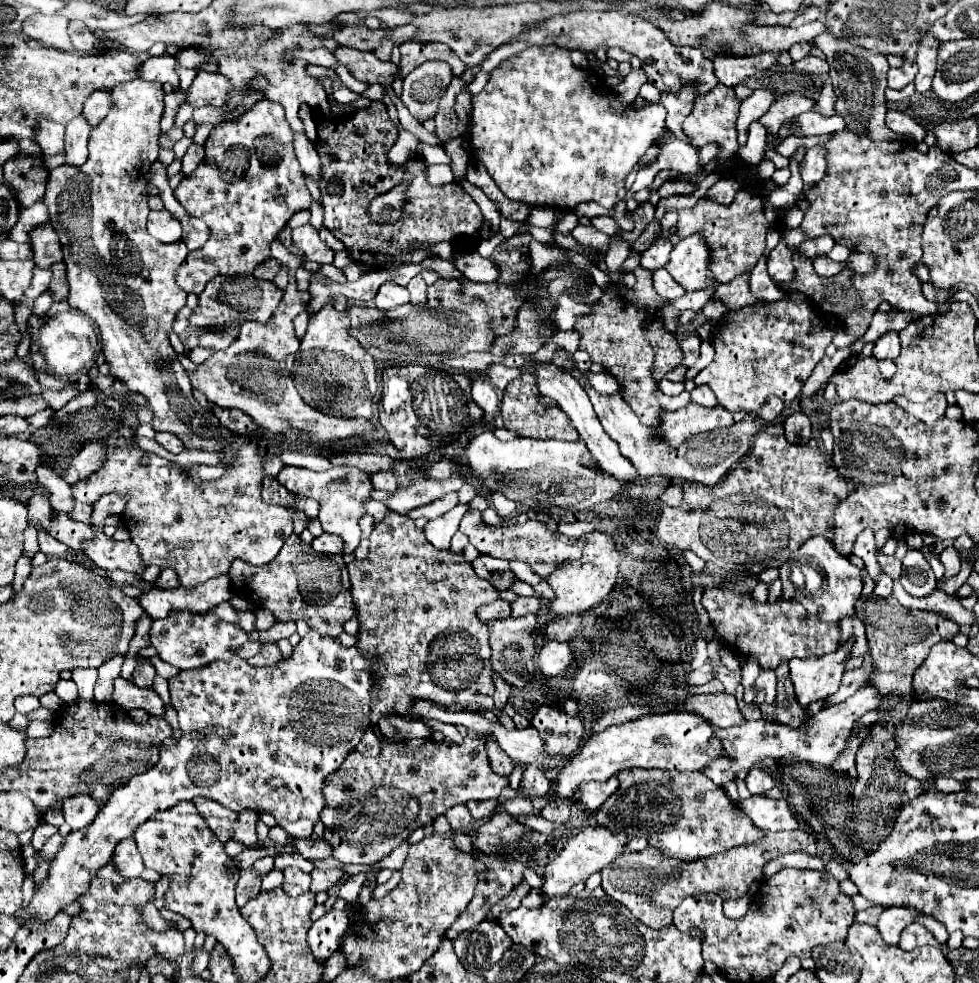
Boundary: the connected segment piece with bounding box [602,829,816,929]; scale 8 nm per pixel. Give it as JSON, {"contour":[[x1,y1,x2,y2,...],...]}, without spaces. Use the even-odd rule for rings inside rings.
{"contour":[[806,829,774,835,766,833,764,841,760,841,758,845,742,845,742,849,730,849,726,853,710,855,694,863,662,857,662,853,654,847,648,847,640,853,626,851,602,871,602,889,612,899,626,905,632,915,638,917,638,921,646,923,650,929,662,929,672,923,672,911,684,901,686,895,716,893,722,899,738,899,748,891,754,879,762,877,762,867,768,861,792,851,816,855,816,839,812,837,812,833,808,833]]}

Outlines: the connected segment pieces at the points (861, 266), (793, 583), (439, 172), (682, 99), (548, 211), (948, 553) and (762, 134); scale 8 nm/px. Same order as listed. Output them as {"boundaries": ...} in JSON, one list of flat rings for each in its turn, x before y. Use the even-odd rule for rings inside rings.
{"boundaries":[[[853,251,847,259,849,269,863,275,873,273,875,270,875,258,870,253,858,253]],[[824,537,808,539,798,551,790,555,790,561,780,567,782,599,802,603,810,613,820,613,826,623,838,623,844,617,854,617,854,603,862,593,860,569,840,555]],[[430,165,428,167,428,181,430,181,430,185,452,183,454,181,452,169,448,165]],[[690,83,682,85,682,89,678,89,676,93,670,93,670,91,660,93,660,103,668,111,668,115,666,115,666,127,674,135,678,135,678,139,682,139,682,141,686,141,686,137,682,137,682,121,692,111,694,99,696,99,696,89]],[[532,207,532,213,530,213,528,221,530,221,532,225,550,229,550,227,552,227,552,215,556,215,552,207]],[[954,547,942,549,940,561,942,561,944,567,946,567,946,577,952,577,952,575,956,575,956,573,960,571,960,555,958,555,958,551,956,551]],[[753,122,746,144,738,150,738,157,748,165,758,166,767,148,766,135,766,129,759,122]]]}

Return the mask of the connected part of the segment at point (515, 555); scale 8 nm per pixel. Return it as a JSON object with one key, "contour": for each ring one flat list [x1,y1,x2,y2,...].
{"contour":[[468,511,460,523,460,531,470,537,470,543,480,553,486,553,486,555,492,555,498,559,506,559,506,561,512,561,512,559,524,561,532,567,534,573,540,575,542,581,546,581,550,577,552,569,556,569,556,565,560,565,562,561,580,559,582,547,586,545,586,541,582,541,582,537,568,537,568,535,562,535,560,531,550,531,544,523,540,523,536,519,526,519,524,523,512,521,506,527,492,527,482,521,482,511]]}

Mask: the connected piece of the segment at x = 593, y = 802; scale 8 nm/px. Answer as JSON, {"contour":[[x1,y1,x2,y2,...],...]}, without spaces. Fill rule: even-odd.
{"contour":[[610,777,606,783,596,783,596,781,586,783,586,785,580,787,580,799,590,811,594,811,594,809,600,809,606,803,606,799,612,793,616,793,616,789,618,789,616,777]]}

